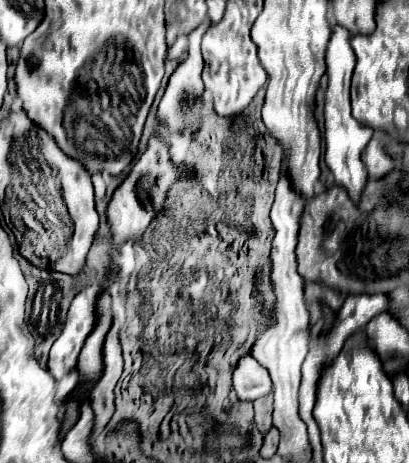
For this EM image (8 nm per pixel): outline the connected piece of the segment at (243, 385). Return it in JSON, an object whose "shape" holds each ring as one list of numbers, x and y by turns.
{"shape":[[245,354,239,358,233,370,233,388,239,402,255,402,257,398,271,392,273,382,269,378,269,372,261,368,261,364,253,360,253,356]]}

